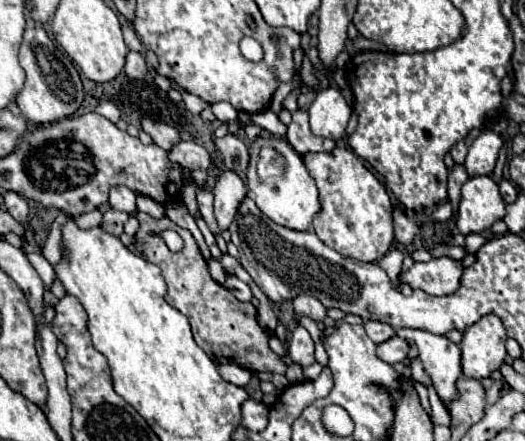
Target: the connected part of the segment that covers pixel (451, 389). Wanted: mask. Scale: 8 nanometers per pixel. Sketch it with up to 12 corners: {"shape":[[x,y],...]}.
{"shape":[[402,329],[442,401],[458,395],[460,349],[448,337]]}

